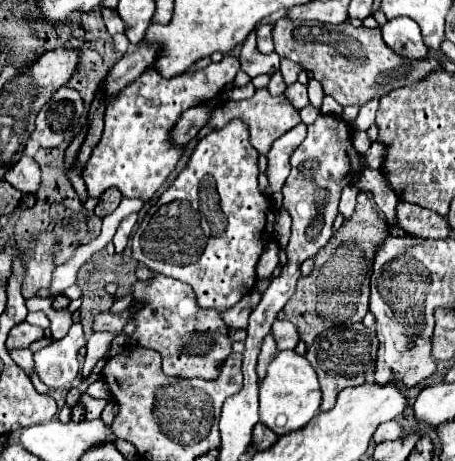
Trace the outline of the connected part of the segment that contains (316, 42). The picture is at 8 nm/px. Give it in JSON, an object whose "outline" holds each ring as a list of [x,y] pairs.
{"outline":[[[281,18],[273,26],[273,42],[275,52],[281,58],[299,62],[323,84],[325,94],[333,96],[341,106],[363,106],[369,100],[383,98],[383,94],[417,82],[419,78],[425,78],[427,72],[439,68],[439,62],[433,56],[419,60],[403,58],[383,42],[379,28],[355,28],[351,22],[327,24],[319,20]]]}

